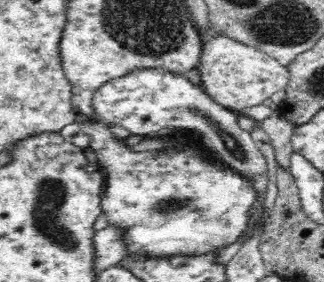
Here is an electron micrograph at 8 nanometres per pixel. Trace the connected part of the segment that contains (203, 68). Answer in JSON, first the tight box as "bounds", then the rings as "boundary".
{"bounds":[198,33,290,114],"boundary":[[[223,33],[204,37],[198,68],[205,92],[217,104],[238,114],[246,108],[263,104],[275,92],[285,90],[290,78],[288,68],[271,55]]]}

